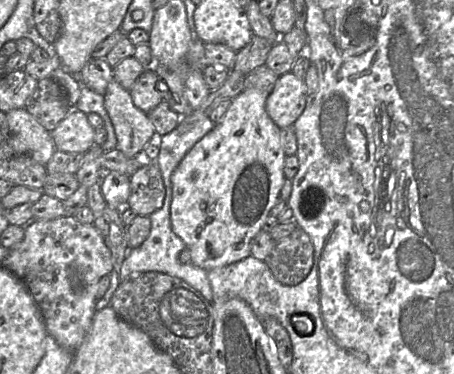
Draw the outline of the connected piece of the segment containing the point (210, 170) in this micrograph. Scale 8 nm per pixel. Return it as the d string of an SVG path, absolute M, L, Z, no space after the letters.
M245 89L236 96L221 122L199 140L181 160L171 176L171 227L184 242L195 267L209 272L222 269L248 258L252 239L262 231L277 203L284 182L285 152L280 128L267 114L268 92Z

